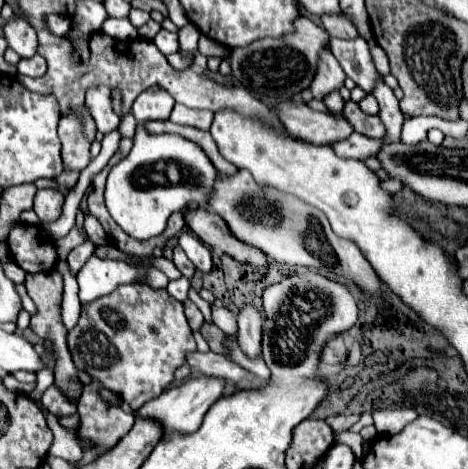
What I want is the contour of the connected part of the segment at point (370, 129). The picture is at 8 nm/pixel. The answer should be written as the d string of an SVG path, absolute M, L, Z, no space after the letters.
M347 101L343 105L343 117L351 123L355 133L361 133L361 135L367 135L367 137L373 137L373 139L383 139L387 135L381 119L377 115L365 115L359 109L359 105L353 103L353 101Z

